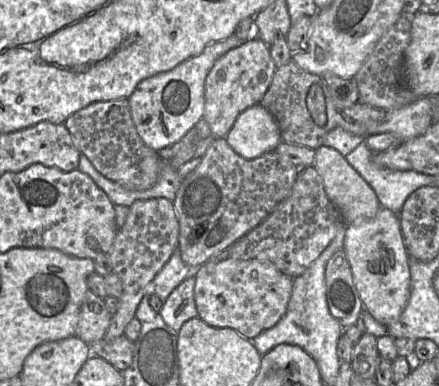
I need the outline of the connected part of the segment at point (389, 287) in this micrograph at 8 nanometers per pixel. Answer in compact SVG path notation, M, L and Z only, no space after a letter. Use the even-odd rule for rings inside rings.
M381 207L371 218L346 224L343 250L352 269L364 311L385 326L396 321L410 298L409 254L405 248L399 215Z

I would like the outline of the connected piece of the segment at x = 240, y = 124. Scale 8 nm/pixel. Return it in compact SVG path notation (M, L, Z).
M260 104L243 111L225 138L229 146L245 159L271 153L282 142L277 122Z

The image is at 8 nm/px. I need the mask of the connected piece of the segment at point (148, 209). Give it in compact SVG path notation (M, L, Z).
M165 198L137 200L129 206L128 214L122 227L117 230L112 247L107 254L112 272L116 273L122 282L123 292L120 296L117 312L112 316L105 337L106 341L124 335L130 321L135 317L136 310L144 296L145 287L154 279L173 252L178 247L179 224L175 215L173 202Z

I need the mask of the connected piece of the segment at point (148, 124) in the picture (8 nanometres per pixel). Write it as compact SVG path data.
M233 34L226 40L210 44L205 47L200 54L194 55L180 62L173 68L160 72L139 82L127 100L136 131L146 146L157 152L177 143L189 130L195 128L196 124L201 120L201 118L203 118L204 115L205 80L208 73L220 56L229 50L242 45L244 42L245 41L242 41Z

